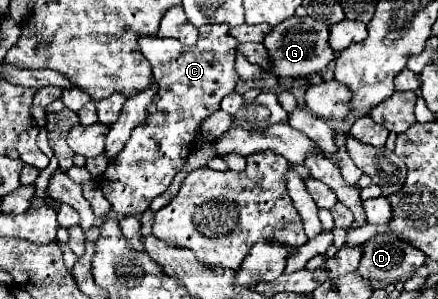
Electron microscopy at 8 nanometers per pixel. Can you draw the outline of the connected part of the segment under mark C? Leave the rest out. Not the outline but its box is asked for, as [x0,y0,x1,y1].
[97,23,237,215]

